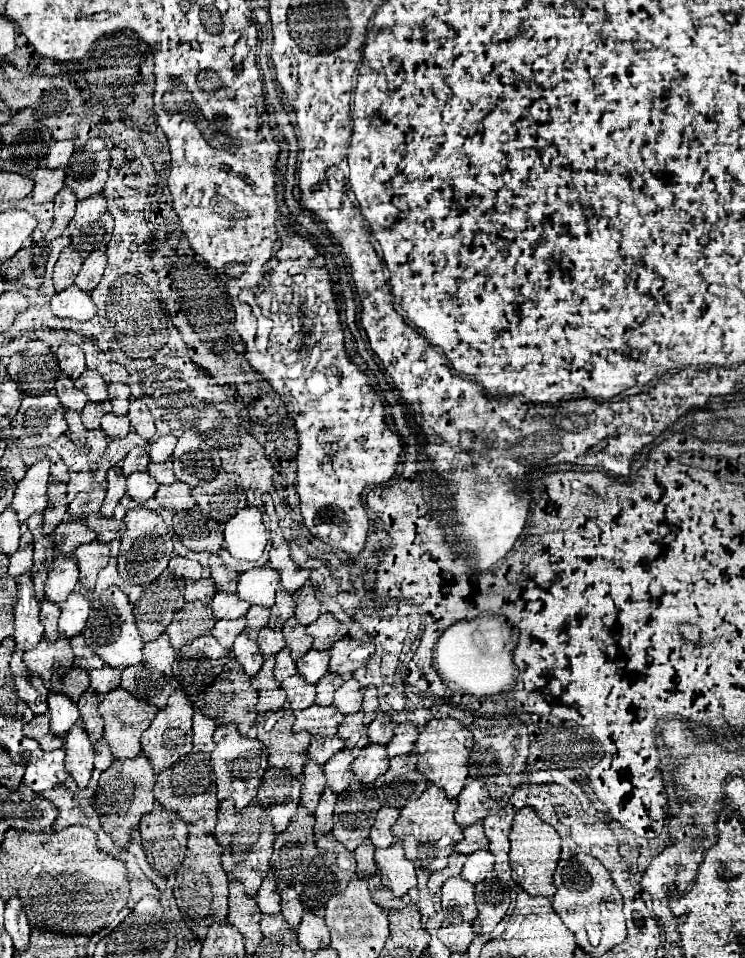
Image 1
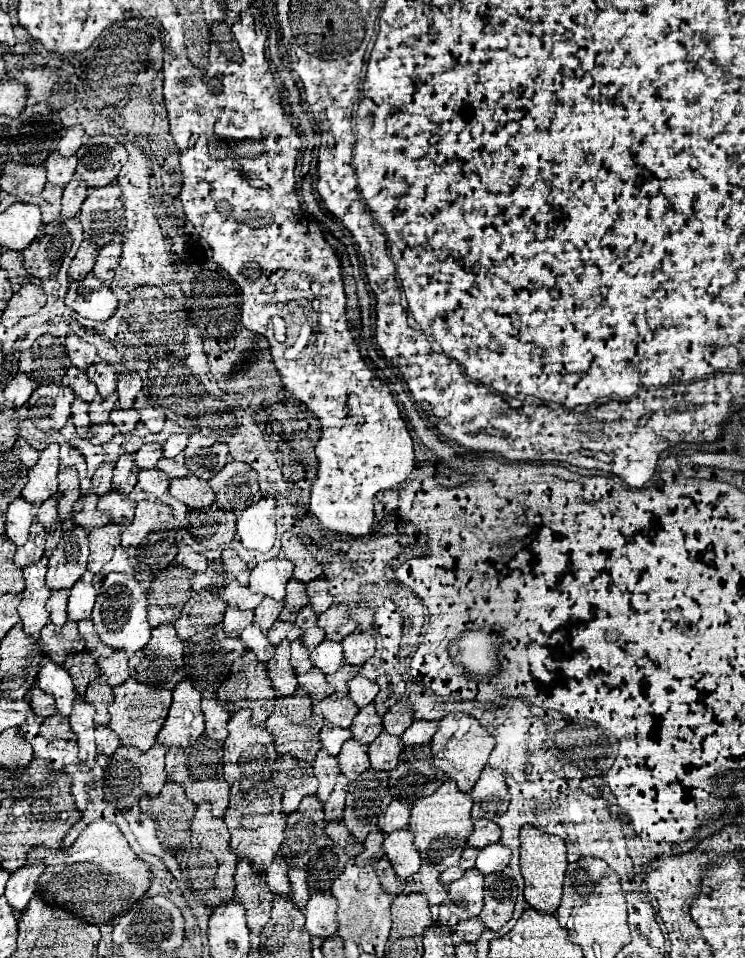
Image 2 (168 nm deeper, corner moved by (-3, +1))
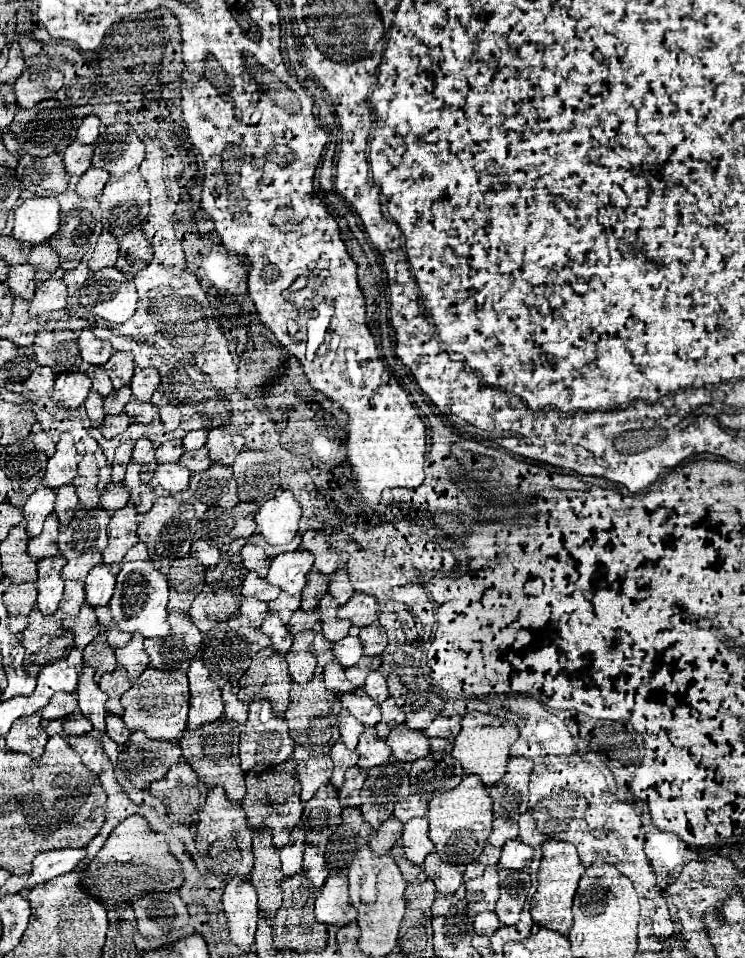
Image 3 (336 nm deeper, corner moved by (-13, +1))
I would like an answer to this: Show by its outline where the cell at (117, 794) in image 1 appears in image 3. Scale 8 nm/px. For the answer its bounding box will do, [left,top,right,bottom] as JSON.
[119,731,181,789]

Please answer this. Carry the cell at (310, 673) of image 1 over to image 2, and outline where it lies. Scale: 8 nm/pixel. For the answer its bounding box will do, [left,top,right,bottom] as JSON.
[311,639,343,675]

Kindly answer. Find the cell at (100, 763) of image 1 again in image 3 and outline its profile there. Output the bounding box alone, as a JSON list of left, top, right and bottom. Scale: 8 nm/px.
[107,715,131,745]

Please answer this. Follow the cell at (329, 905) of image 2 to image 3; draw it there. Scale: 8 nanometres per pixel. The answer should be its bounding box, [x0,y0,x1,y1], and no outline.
[315,873,357,927]

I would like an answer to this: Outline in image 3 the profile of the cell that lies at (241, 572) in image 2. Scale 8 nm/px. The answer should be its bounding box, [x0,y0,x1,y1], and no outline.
[241,545,269,577]

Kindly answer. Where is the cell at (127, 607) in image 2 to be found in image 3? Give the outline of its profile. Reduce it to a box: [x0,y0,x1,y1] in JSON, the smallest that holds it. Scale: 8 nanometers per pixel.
[109,561,169,639]

